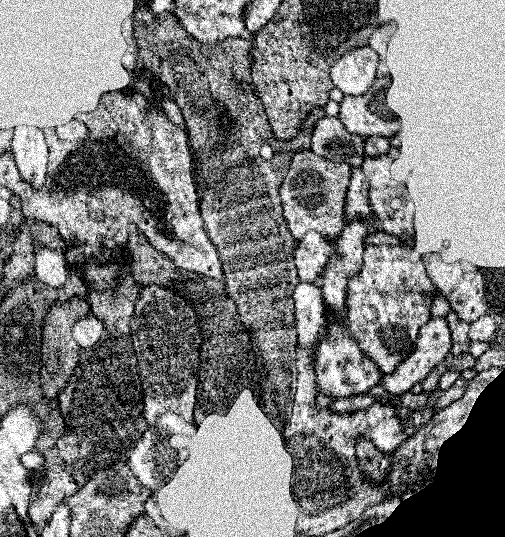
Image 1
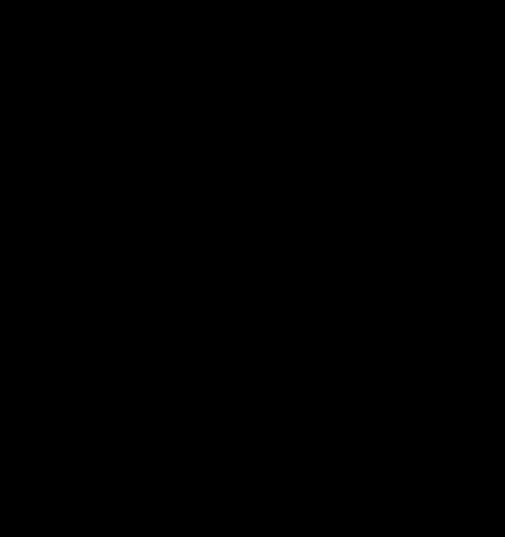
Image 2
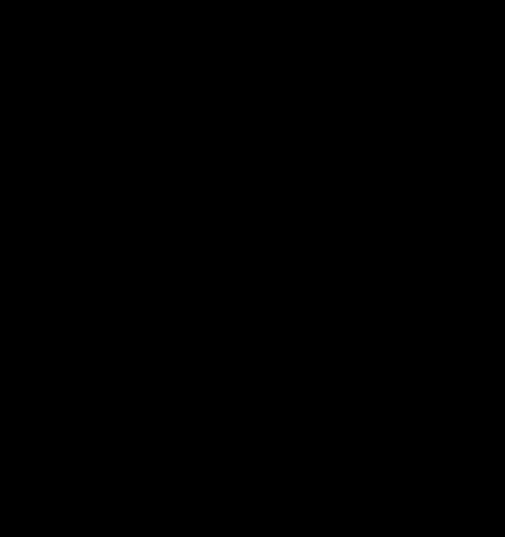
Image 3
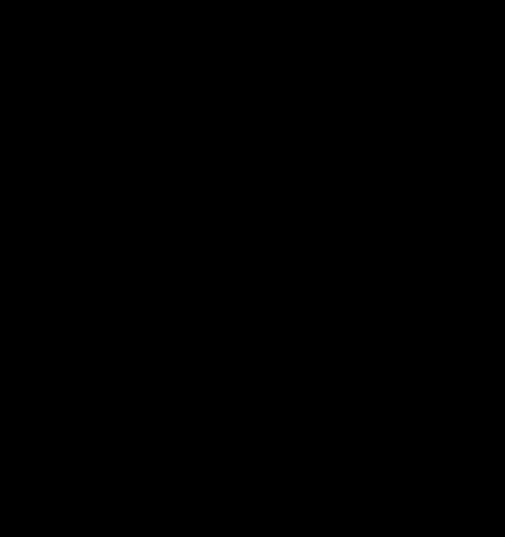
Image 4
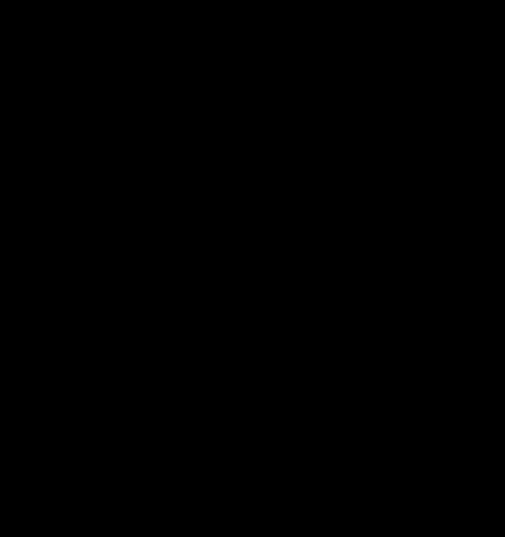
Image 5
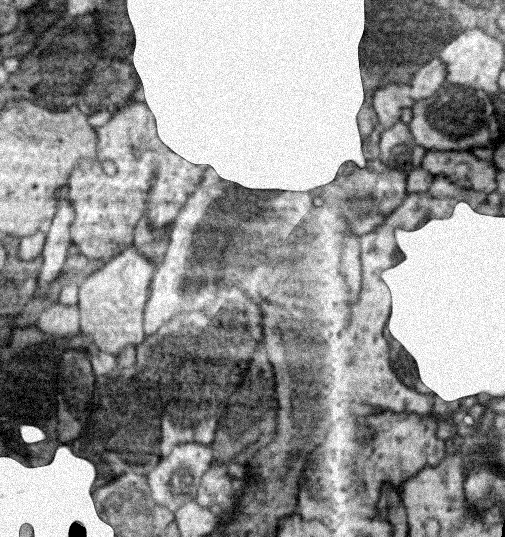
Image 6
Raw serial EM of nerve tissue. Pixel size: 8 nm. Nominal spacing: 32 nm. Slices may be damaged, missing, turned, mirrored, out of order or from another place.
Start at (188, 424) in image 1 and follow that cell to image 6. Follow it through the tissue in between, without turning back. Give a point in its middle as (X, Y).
(177, 478)

